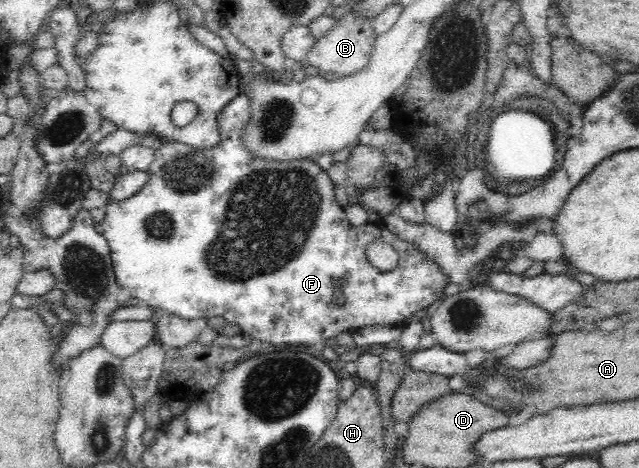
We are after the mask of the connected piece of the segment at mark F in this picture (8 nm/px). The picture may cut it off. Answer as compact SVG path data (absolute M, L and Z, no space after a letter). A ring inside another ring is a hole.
M242 90L238 96L235 96L234 99L230 101L226 105L226 107L222 107L222 111L218 113L218 125L220 130L220 141L216 147L211 147L210 149L190 149L185 144L180 142L170 142L166 141L155 150L154 159L152 163L148 166L148 181L146 185L142 187L138 193L134 194L132 197L126 198L125 200L114 201L109 200L106 206L106 212L104 215L104 219L100 223L94 224L94 228L96 228L97 232L99 233L102 238L109 244L109 248L111 251L111 260L113 263L113 270L115 273L116 281L120 287L124 287L124 289L128 289L130 291L131 297L134 299L139 299L141 304L145 304L150 306L151 308L159 309L162 313L170 313L174 314L182 319L193 320L196 318L206 318L207 320L210 317L224 317L226 321L232 322L238 326L240 326L240 331L242 333L248 333L248 335L254 340L260 340L264 343L272 343L272 345L280 345L280 344L288 344L288 345L296 345L299 349L308 349L310 351L314 351L321 345L324 345L324 342L330 337L337 336L342 331L356 331L362 327L368 327L368 325L400 325L403 326L404 324L408 323L410 320L413 319L414 313L416 311L420 311L420 309L426 309L434 303L434 301L438 301L438 299L443 297L444 287L446 285L450 285L450 276L446 276L444 272L442 272L442 268L438 266L438 263L434 262L432 258L428 256L424 256L422 252L420 252L412 243L408 243L403 239L400 239L398 236L395 236L393 232L391 232L386 226L382 225L382 223L374 223L368 222L364 225L354 226L348 222L348 218L345 214L345 208L340 206L336 201L336 197L334 196L334 182L331 180L331 177L327 174L326 171L322 170L320 166L314 161L310 159L300 159L300 161L284 161L284 162L274 162L274 161L266 161L266 159L258 159L254 157L244 146L241 142L241 133L243 127L246 125L246 122L249 120L249 106L250 100L248 100L248 96L246 96L246 92ZM382 238L385 243L392 245L396 252L398 252L399 259L398 265L391 272L382 272L379 269L376 269L373 265L370 265L370 262L367 260L366 257L366 247L372 243L372 241L376 241L375 239ZM336 287L340 287L341 292L344 293L345 302L343 305L336 305L333 300L334 297L334 289Z

